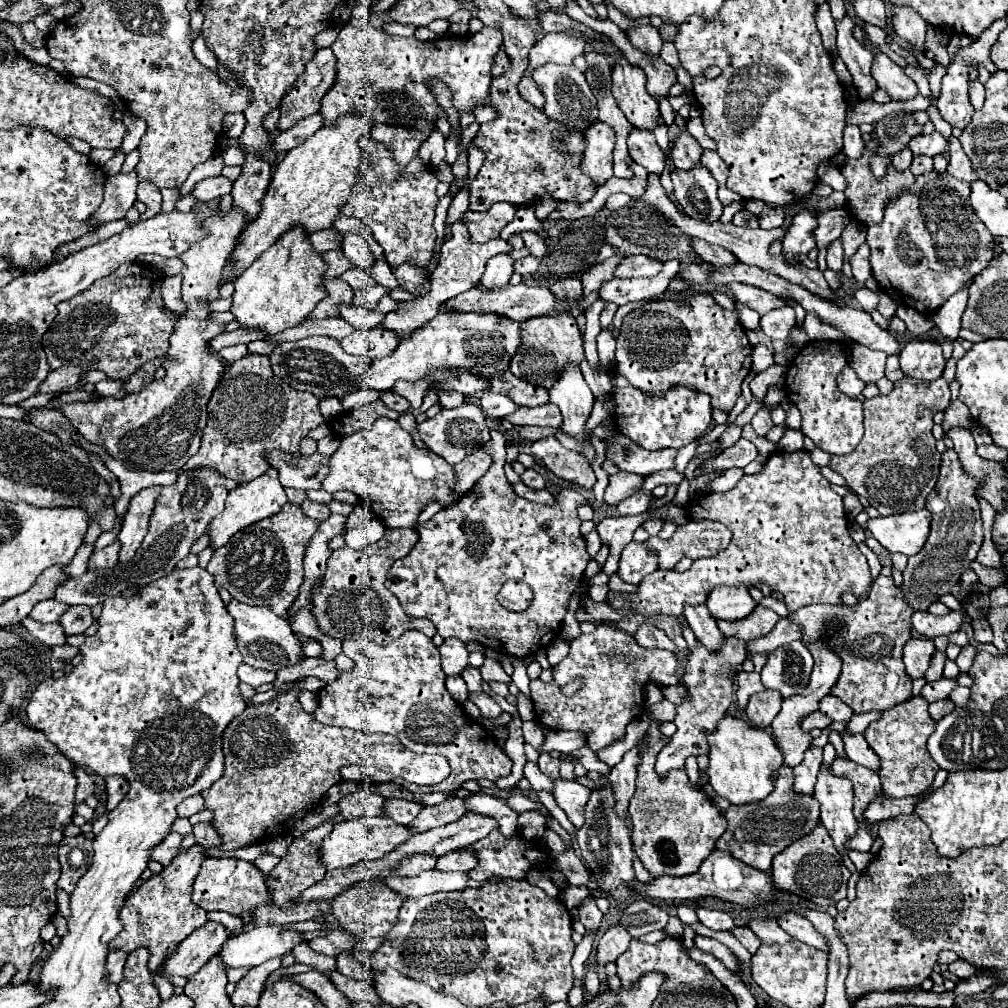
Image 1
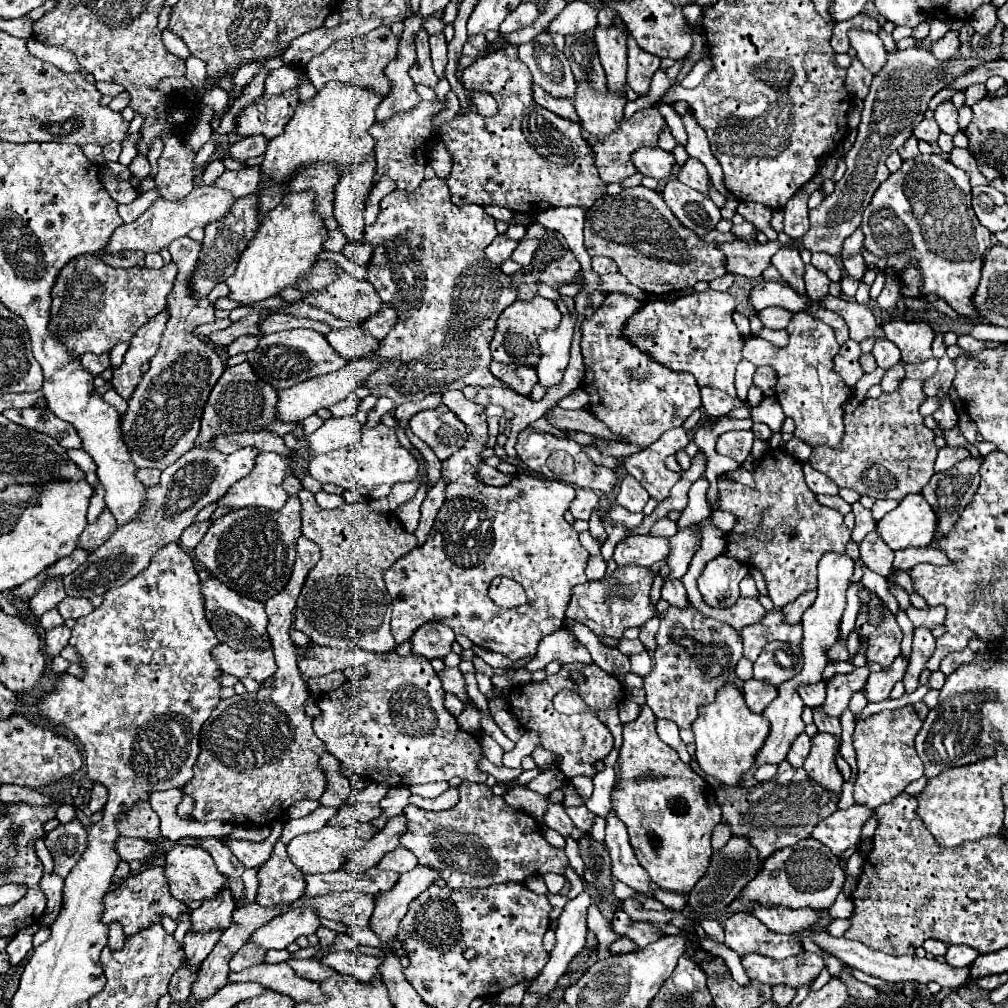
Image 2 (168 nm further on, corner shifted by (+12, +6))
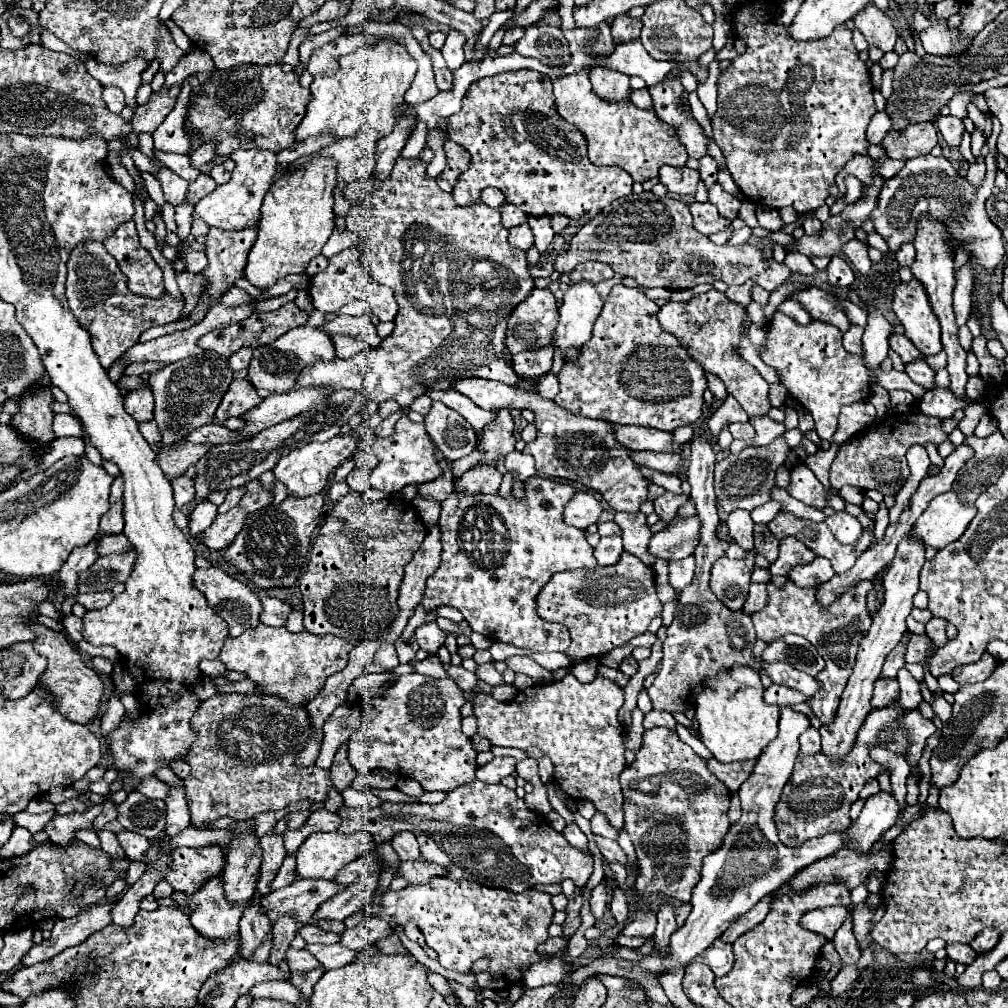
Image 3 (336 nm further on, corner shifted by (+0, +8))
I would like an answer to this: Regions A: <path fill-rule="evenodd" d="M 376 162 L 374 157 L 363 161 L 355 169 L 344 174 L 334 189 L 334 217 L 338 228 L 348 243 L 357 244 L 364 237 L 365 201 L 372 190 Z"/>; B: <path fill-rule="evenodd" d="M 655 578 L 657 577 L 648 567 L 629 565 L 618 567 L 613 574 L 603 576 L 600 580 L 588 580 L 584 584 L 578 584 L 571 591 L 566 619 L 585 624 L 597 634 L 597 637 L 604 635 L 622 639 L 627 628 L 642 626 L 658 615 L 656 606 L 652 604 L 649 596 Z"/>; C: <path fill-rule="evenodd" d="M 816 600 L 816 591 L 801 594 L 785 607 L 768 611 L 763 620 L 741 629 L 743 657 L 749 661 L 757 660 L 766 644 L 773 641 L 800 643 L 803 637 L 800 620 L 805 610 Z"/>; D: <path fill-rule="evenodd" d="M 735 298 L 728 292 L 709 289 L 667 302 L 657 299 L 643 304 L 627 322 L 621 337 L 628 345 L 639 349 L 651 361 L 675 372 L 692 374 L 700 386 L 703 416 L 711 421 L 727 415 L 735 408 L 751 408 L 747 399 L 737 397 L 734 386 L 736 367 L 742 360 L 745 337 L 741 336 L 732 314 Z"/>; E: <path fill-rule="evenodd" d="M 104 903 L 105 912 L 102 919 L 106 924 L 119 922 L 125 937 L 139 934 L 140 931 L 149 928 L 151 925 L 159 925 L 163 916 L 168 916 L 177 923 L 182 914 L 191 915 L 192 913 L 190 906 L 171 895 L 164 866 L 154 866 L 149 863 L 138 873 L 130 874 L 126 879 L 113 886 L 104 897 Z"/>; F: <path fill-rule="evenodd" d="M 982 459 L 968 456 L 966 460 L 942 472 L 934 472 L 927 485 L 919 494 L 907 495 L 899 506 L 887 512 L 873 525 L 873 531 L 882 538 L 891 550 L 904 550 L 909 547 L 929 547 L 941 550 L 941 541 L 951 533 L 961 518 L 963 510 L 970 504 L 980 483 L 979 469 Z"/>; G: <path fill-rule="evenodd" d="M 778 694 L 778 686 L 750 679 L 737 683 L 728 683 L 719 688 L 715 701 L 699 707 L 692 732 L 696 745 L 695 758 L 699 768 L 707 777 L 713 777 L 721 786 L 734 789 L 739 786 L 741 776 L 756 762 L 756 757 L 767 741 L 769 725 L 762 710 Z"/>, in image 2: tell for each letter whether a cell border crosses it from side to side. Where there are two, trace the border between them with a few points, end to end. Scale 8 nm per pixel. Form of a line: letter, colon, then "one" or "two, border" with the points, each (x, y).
A: one
B: one
C: two, border (780, 609), (779, 612), (784, 623), (790, 625), (794, 623), (799, 624)
D: two, border (700, 388), (706, 386), (714, 387), (736, 397)
E: one
F: two, border (920, 493), (936, 516), (934, 535), (928, 546)
G: two, border (740, 685), (744, 703), (752, 711), (761, 714)

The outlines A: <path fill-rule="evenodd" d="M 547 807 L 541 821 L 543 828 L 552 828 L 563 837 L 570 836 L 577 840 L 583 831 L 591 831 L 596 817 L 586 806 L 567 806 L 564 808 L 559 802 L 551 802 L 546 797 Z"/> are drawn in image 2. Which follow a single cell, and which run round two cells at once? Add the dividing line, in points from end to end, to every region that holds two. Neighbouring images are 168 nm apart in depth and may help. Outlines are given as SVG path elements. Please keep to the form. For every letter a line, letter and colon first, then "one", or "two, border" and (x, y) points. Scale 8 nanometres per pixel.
A: two, border (564, 808), (566, 815), (572, 823), (582, 831)

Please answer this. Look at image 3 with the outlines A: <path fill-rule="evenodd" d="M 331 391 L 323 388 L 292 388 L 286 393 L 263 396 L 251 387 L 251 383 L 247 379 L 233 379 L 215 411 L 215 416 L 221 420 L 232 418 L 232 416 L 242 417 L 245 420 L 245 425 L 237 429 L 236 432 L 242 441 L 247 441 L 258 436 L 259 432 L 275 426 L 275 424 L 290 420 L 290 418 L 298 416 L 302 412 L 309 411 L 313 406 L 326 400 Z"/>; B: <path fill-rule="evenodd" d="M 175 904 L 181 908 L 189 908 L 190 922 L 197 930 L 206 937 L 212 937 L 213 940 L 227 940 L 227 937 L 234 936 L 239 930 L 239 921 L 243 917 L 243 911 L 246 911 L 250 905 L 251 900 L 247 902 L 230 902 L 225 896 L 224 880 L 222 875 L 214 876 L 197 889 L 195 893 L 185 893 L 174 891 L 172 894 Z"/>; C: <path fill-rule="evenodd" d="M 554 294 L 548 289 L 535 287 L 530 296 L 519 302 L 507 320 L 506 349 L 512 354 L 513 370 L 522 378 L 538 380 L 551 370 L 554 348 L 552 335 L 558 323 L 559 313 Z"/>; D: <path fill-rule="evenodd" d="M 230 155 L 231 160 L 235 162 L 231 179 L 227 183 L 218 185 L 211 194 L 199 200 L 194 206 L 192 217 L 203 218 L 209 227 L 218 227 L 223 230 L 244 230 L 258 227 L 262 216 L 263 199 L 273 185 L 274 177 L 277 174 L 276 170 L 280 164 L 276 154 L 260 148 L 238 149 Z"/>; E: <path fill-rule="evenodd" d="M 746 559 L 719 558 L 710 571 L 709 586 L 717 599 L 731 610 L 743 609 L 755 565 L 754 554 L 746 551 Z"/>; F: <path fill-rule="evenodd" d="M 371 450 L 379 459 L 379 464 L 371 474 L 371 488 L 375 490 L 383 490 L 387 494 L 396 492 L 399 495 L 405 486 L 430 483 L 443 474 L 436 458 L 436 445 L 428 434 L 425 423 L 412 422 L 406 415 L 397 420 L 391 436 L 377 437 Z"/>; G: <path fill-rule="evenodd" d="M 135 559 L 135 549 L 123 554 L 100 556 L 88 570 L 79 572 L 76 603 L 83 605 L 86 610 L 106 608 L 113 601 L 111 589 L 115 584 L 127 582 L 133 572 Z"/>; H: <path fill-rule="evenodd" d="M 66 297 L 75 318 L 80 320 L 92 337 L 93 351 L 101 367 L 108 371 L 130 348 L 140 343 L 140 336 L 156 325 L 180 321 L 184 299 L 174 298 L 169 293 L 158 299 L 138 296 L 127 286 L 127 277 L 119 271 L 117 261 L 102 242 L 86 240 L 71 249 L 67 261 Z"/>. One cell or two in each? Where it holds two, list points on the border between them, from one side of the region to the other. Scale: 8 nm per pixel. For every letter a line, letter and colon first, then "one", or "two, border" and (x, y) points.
A: two, border (264, 396), (260, 402), (251, 407), (242, 416)
B: one
C: two, border (550, 345), (518, 351), (512, 355)
D: one
E: one
F: one
G: two, border (110, 589), (93, 591), (76, 594)
H: one

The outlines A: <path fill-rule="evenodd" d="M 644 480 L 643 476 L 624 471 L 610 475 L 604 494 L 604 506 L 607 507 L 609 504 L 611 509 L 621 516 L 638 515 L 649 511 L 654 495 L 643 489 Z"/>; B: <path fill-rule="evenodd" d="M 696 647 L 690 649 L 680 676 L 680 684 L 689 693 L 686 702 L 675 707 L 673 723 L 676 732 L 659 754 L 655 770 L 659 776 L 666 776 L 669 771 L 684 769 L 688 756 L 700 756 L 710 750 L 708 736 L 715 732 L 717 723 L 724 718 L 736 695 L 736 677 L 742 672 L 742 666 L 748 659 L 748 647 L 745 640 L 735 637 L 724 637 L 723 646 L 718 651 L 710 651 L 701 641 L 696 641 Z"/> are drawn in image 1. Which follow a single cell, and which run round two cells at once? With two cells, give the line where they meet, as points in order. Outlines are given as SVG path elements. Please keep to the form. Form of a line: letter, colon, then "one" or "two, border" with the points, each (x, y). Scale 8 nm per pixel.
A: two, border (642, 487), (626, 497), (614, 509)
B: one

